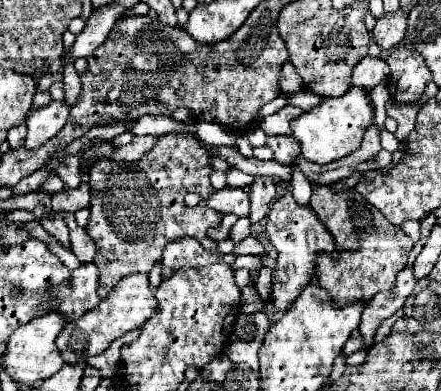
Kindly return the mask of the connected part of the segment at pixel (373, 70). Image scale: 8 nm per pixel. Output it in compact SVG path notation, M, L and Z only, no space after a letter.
M365 56L353 70L353 86L375 88L377 84L387 84L389 80L389 66L385 60L375 56Z

